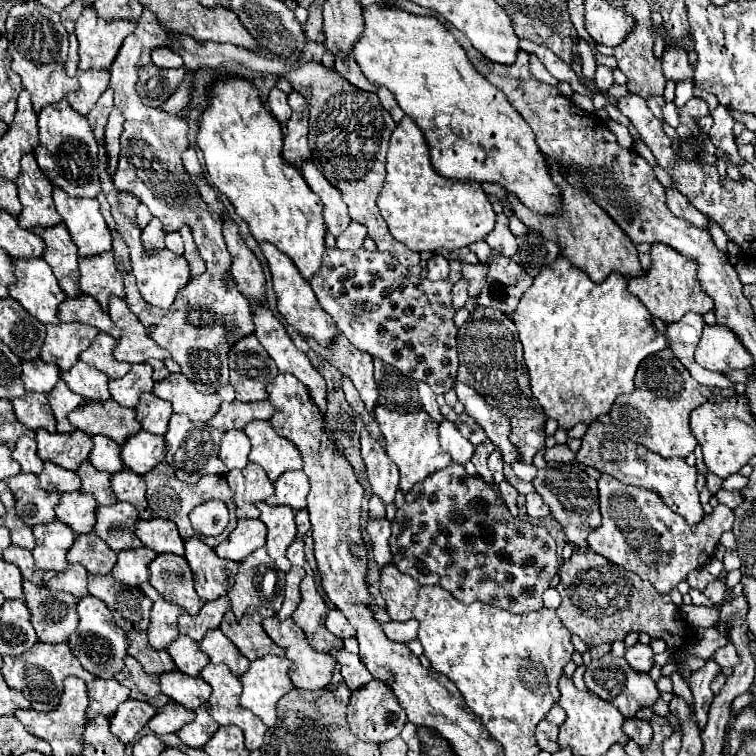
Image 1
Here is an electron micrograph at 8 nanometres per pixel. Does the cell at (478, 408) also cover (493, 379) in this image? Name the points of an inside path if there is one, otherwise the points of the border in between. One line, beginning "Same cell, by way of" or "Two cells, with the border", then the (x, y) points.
Two cells, with the border (456, 383), (472, 386), (483, 398), (486, 398), (489, 404), (502, 410), (509, 417), (512, 426), (510, 439), (519, 448), (522, 463)

